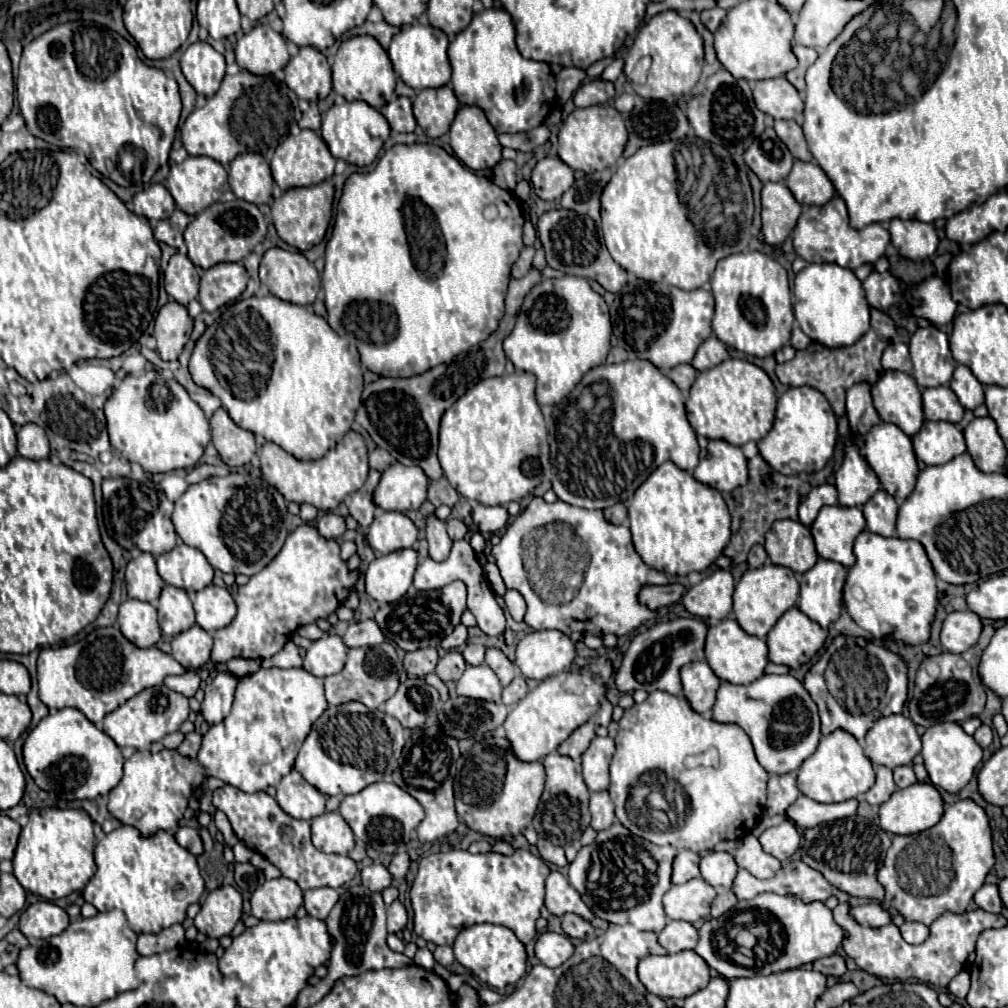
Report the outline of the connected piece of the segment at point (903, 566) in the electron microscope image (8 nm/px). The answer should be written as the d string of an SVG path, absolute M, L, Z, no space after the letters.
M864 530L854 542L856 564L848 568L842 602L852 620L874 638L892 638L906 646L920 646L930 640L938 606L936 572L928 562L924 546L898 536L884 538Z

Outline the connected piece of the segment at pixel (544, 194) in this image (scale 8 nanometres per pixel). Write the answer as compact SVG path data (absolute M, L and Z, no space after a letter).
M546 156L536 164L530 182L540 198L556 200L574 184L574 172L560 158Z

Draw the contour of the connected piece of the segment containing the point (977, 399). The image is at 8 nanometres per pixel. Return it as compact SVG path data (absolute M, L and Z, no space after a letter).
M956 366L954 376L950 380L950 388L956 392L962 406L968 410L974 410L984 402L984 386L978 382L972 370L968 370L968 366Z

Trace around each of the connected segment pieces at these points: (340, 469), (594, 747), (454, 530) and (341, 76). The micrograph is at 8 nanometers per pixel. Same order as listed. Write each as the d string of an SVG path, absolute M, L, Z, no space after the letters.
M350 430L338 446L328 450L320 460L298 460L284 452L274 442L266 442L260 448L260 470L268 484L276 486L288 502L314 504L318 510L334 510L348 494L360 490L368 476L368 448L362 434Z
M596 736L590 744L590 748L582 754L584 782L590 792L608 788L608 784L610 784L608 766L610 766L612 754L614 754L614 740L608 736L606 738Z
M448 518L448 520L446 520L446 526L448 526L448 536L450 536L452 540L460 540L460 538L464 538L466 532L468 532L466 524L464 524L462 520L456 520L456 518Z
M352 36L340 44L332 64L332 80L334 80L334 90L348 102L364 100L372 108L382 108L384 104L388 104L396 88L396 74L392 62L386 50L372 36Z

